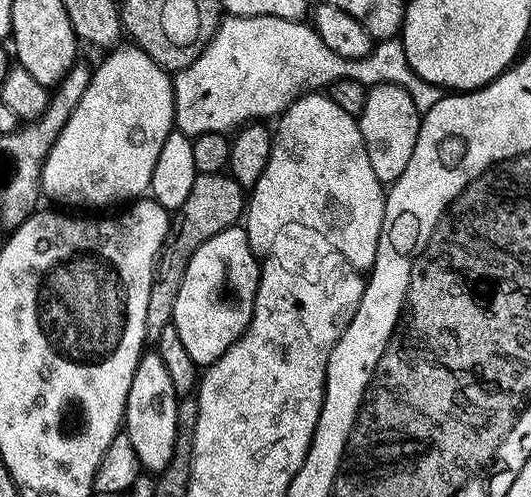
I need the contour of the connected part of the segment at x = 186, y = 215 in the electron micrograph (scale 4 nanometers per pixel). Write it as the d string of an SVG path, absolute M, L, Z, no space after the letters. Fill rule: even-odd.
M224 173L197 175L190 195L172 219L170 232L161 246L161 253L155 263L151 296L147 296L146 339L155 340L161 335L163 328L173 325L175 300L179 297L179 284L183 284L187 264L191 264L191 256L195 256L199 244L207 244L211 236L223 232L228 226L238 225L246 209L246 191L234 178Z

